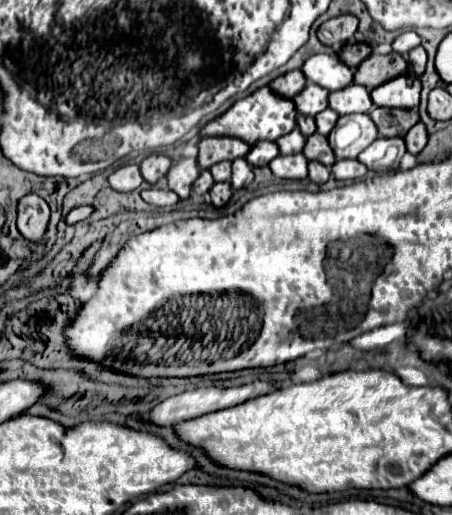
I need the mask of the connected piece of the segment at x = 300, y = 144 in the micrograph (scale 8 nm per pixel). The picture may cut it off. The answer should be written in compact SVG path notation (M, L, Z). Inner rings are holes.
M294 128L290 134L278 138L276 144L280 148L280 154L296 154L296 152L302 152L304 150L306 136L302 136L298 128Z

